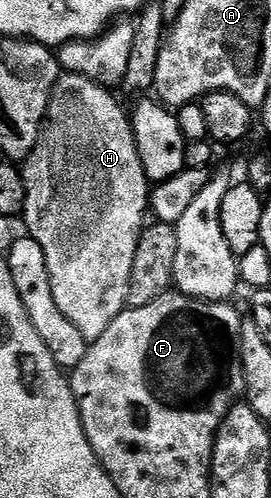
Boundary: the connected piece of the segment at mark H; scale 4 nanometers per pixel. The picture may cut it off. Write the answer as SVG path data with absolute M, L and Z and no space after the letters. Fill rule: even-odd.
M62 74L59 75L58 81L56 82L54 93L57 95L57 99L54 100L54 109L51 110L54 114L54 124L44 124L44 126L52 130L50 134L58 134L58 136L52 138L48 134L42 134L39 137L37 147L23 161L24 166L22 165L20 171L25 182L26 196L22 219L24 218L26 224L25 231L27 235L40 242L42 253L46 255L46 276L48 277L48 281L50 280L48 292L49 295L53 296L59 313L65 316L66 319L71 320L80 329L86 341L93 342L100 338L100 334L104 334L104 330L108 330L108 326L112 321L127 307L126 299L128 298L128 290L130 289L130 275L132 274L132 266L136 258L138 239L142 236L142 229L148 220L146 212L148 216L148 205L152 200L152 184L151 181L146 179L146 171L140 162L140 154L134 141L134 126L131 117L128 115L127 109L125 112L114 101L115 93L113 91L107 90L102 85L92 82L83 76ZM60 134L66 136L66 144L62 144L62 140L60 140L62 136ZM62 152L68 152L70 154L70 166L68 166L66 154L62 154Z

